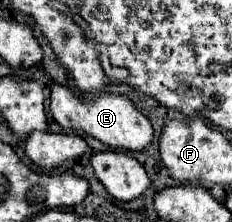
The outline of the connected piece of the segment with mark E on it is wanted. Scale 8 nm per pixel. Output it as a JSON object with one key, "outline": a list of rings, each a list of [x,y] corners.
{"outline":[[[54,83],[52,95],[50,95],[50,113],[52,113],[52,119],[62,129],[84,131],[84,133],[92,135],[94,139],[106,143],[112,149],[140,151],[146,145],[150,145],[154,139],[154,131],[152,131],[150,121],[136,109],[136,105],[126,95],[104,93],[96,99],[80,99],[72,89]]]}

